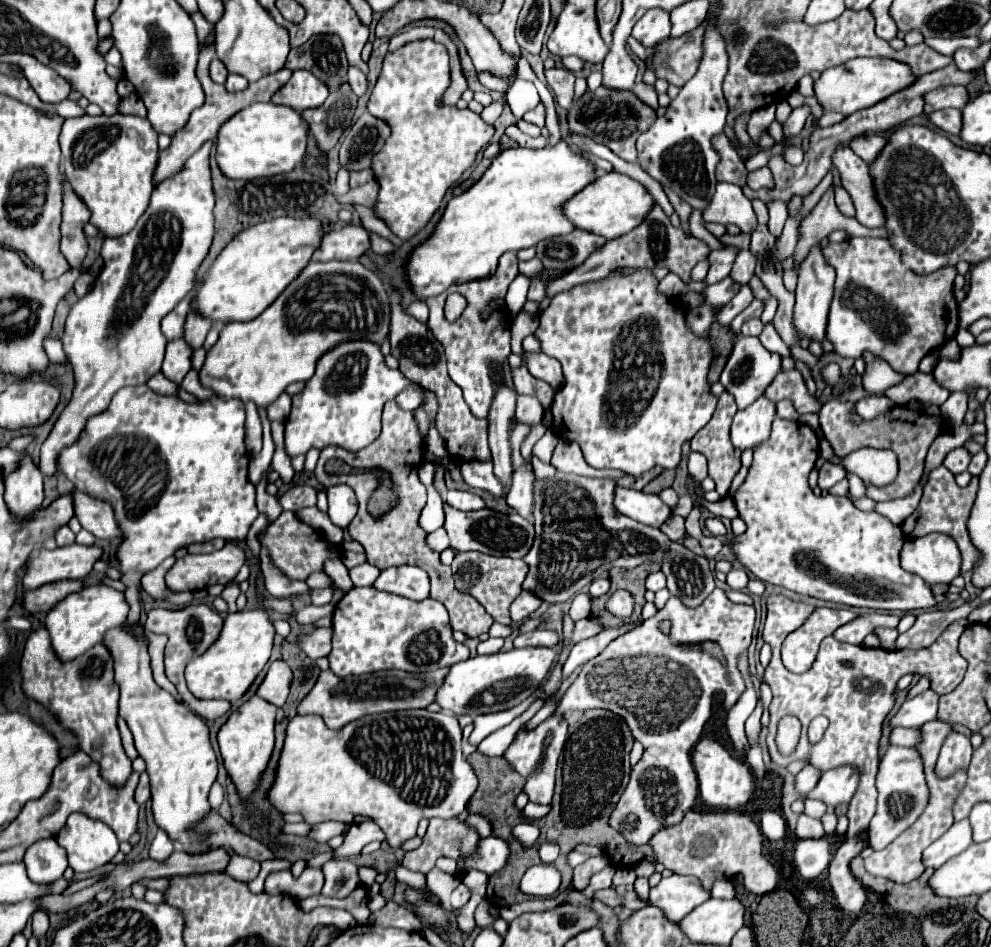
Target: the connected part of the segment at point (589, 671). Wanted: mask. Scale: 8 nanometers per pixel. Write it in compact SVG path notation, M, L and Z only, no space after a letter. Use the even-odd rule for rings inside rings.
M715 588L711 592L711 596L705 598L705 602L701 606L697 606L697 608L687 608L681 600L671 596L667 600L665 608L659 610L653 618L645 620L641 626L637 626L635 630L627 632L625 636L619 636L617 640L613 640L597 658L587 662L587 666L583 668L579 678L563 694L557 710L543 724L539 724L535 730L525 732L521 728L517 732L513 744L505 752L505 758L509 760L509 764L513 764L513 768L521 776L525 776L525 780L527 780L525 782L525 792L529 794L529 800L539 802L539 804L549 804L551 802L553 788L555 788L559 754L563 752L563 746L565 746L569 738L568 726L566 721L561 718L561 714L565 710L577 710L577 708L605 708L605 710L611 710L613 714L619 714L627 722L633 738L639 740L643 744L643 748L645 748L643 758L635 764L635 768L631 772L631 780L629 780L619 804L615 806L615 810L613 810L613 814L609 818L609 824L617 832L621 832L623 838L629 844L643 846L643 844L649 842L653 832L657 832L659 828L673 826L673 824L681 822L685 812L689 812L699 800L698 780L691 762L691 750L697 744L699 736L710 736L717 740L717 732L726 732L727 712L745 690L745 682L743 682L743 678L741 678L741 674L737 670L737 656L752 641L755 619L754 606L735 604L735 602L731 602L725 596L725 592L721 588ZM663 620L671 622L669 636L663 634L661 628L659 628L659 624ZM703 642L717 642L721 646L723 656L725 656L725 664L719 658L703 652L701 650ZM715 692L717 692L717 705L714 705L711 716L711 702L713 702ZM661 702L698 703L694 710L661 710L659 708ZM549 730L552 732L552 740L549 744L545 744L545 738L549 736Z

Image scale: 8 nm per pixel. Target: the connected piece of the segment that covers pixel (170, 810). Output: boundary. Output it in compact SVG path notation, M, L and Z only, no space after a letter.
M119 626L105 634L105 644L113 654L114 680L121 688L119 716L133 732L135 748L145 760L151 778L153 820L183 852L205 854L213 850L209 842L213 830L199 832L197 826L213 810L207 794L217 778L217 758L209 742L209 730L197 714L155 684L145 640L129 636Z

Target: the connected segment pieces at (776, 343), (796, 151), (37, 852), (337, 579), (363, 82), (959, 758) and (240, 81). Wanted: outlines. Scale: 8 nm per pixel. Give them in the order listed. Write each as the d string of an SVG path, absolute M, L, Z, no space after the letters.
M767 324L765 328L763 328L763 334L759 336L759 340L761 340L761 344L769 350L769 352L775 352L775 354L779 354L779 356L791 356L789 354L789 346L779 338L779 334L775 332L775 328L773 328L773 324Z
M785 146L785 150L783 150L783 160L787 164L791 164L791 166L801 164L803 162L803 156L805 156L805 152L799 146Z
M55 838L39 840L25 854L27 874L35 884L51 884L63 876L67 870L67 854L65 848L57 844Z
M339 556L325 560L323 572L325 572L341 590L349 592L349 588L353 588L353 582L351 582L351 578L349 578L349 574L347 574L347 568L345 568L345 564L341 562Z
M349 68L349 84L357 96L363 96L367 90L367 78L359 68Z
M951 732L939 754L939 776L949 776L949 772L957 772L957 768L967 768L971 760L971 742L961 732Z
M229 74L227 76L227 82L225 82L225 88L229 92L237 92L237 90L243 90L249 82L243 78L243 76L237 76L237 74Z

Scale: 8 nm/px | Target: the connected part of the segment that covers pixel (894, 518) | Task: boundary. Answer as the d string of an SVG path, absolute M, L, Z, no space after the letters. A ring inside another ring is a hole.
M917 484L913 494L905 496L905 498L897 498L897 500L889 500L889 502L879 502L875 506L875 510L879 514L889 518L893 524L901 524L907 516L911 516L915 512L915 508L919 506L919 500L921 500L921 494L923 494L923 486Z

